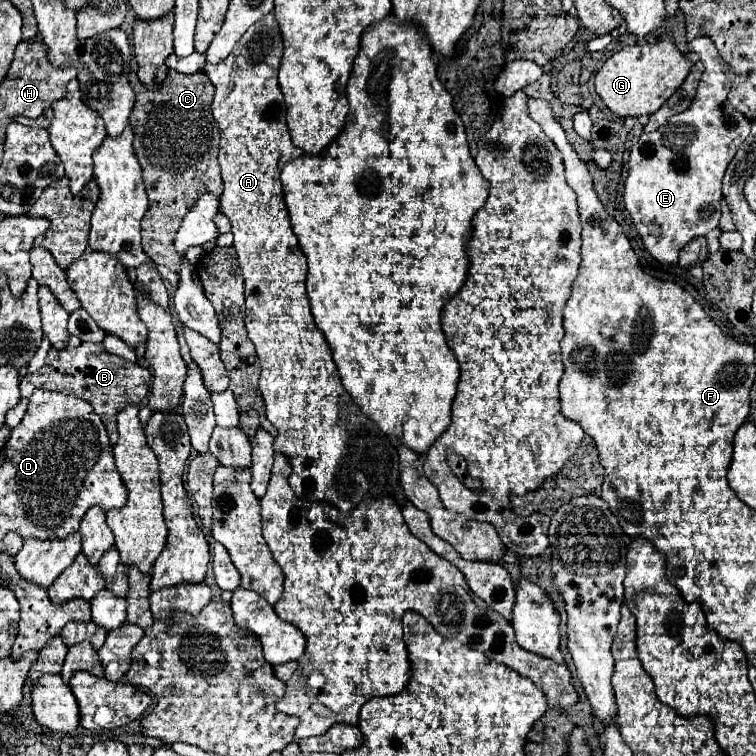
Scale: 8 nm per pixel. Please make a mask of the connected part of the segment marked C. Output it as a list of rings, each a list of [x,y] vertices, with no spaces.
[[[134,71],[130,73],[130,85],[136,93],[136,105],[130,115],[134,153],[142,165],[150,201],[142,219],[142,247],[154,263],[166,265],[170,271],[178,271],[180,257],[174,251],[174,235],[182,217],[198,195],[206,191],[214,195],[222,193],[218,165],[220,129],[210,111],[214,85],[206,73],[184,75],[178,71],[170,71],[158,91],[148,91]]]

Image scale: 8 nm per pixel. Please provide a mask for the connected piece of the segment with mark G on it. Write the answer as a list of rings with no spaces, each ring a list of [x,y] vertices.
[[[662,37],[654,45],[634,45],[614,53],[596,73],[596,93],[618,117],[652,115],[680,87],[690,69],[692,63],[676,49],[672,39]]]

